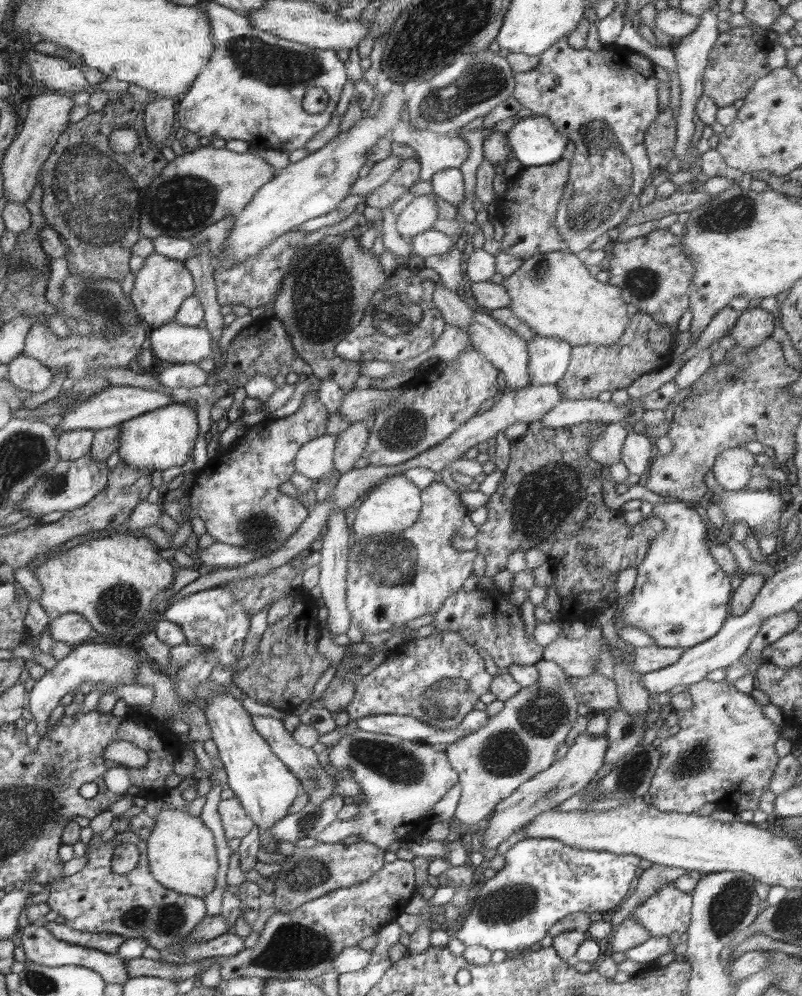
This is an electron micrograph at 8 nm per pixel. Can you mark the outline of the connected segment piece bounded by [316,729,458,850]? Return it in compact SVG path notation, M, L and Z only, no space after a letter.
M356 730L353 734L344 736L328 755L326 765L337 776L342 772L351 772L348 778L353 778L359 785L359 794L354 796L354 803L360 804L360 815L353 821L343 821L338 818L322 833L317 835L318 843L340 843L349 836L358 835L362 841L370 842L384 850L394 849L398 845L410 845L421 835L431 822L416 822L422 820L430 804L442 800L442 796L458 782L458 771L454 770L444 752L436 752L430 745L411 742L397 735L375 734L369 731Z

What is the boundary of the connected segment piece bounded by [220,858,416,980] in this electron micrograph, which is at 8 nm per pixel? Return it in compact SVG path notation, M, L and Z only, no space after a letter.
M397 858L385 863L381 872L373 874L368 881L325 894L300 909L276 912L269 916L252 948L244 948L241 953L220 962L221 978L258 976L313 980L322 977L326 971L335 970L333 959L342 949L358 946L360 940L396 920L414 896L415 889L414 864Z

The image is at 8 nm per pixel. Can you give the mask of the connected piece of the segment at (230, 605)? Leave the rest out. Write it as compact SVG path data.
M225 586L196 592L180 597L164 610L163 619L178 623L185 633L187 644L214 649L220 666L230 665L240 660L244 639L250 630L250 616L244 606L240 606L237 596Z

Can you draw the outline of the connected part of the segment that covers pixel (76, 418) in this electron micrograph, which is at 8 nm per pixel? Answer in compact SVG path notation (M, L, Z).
M110 386L99 393L82 401L78 407L62 414L60 423L54 428L56 435L70 430L102 430L111 426L121 425L122 422L141 417L142 414L152 413L153 410L164 408L177 402L172 394L162 390L146 390L137 386Z

